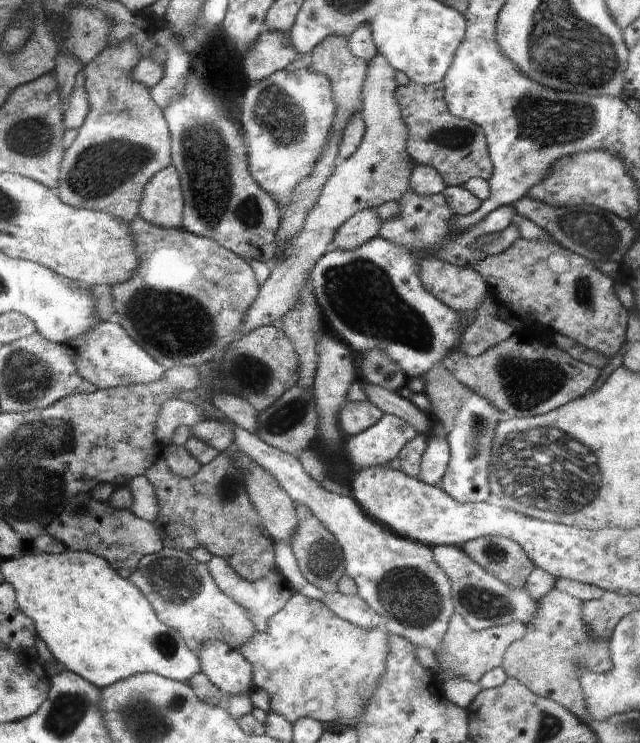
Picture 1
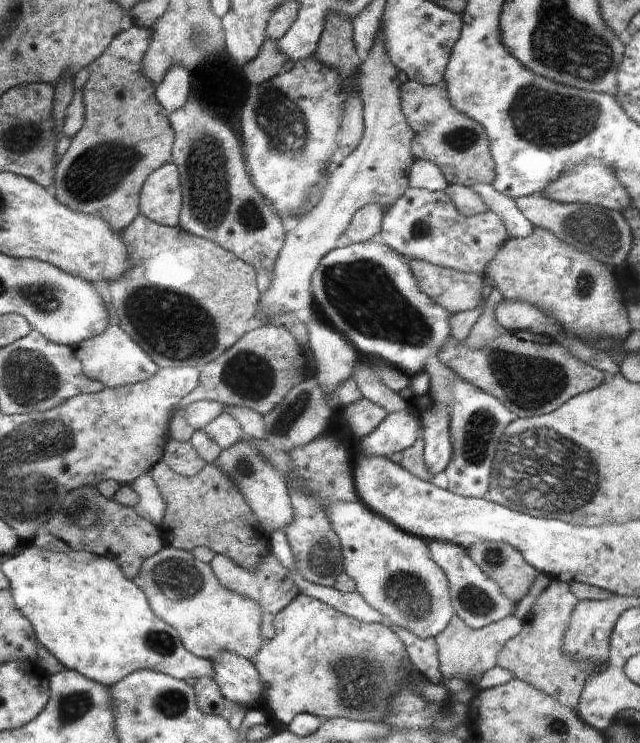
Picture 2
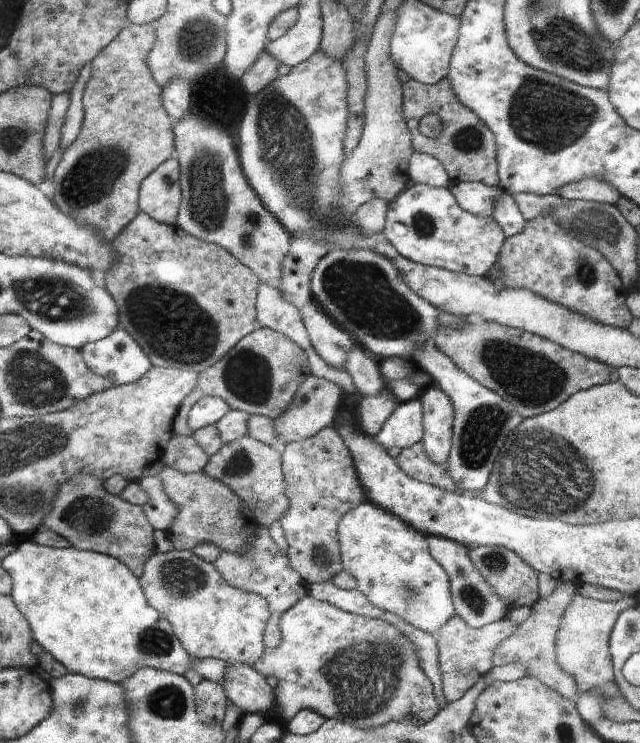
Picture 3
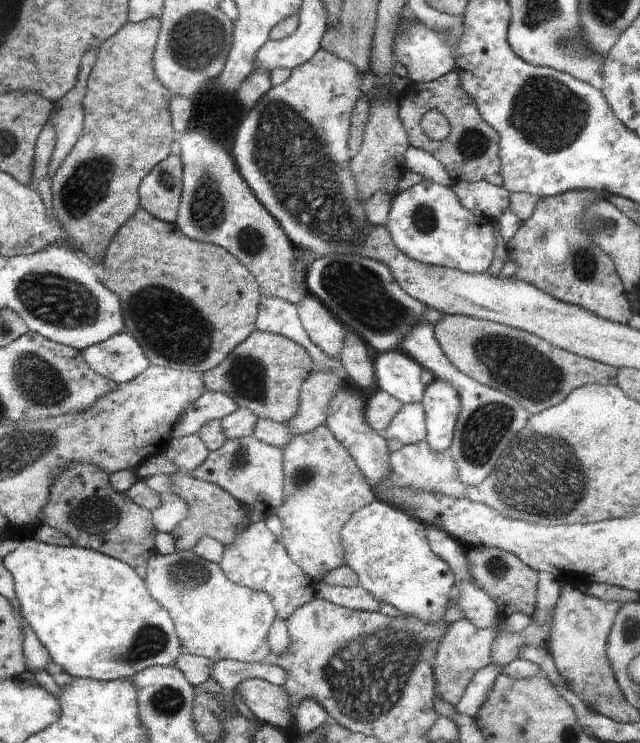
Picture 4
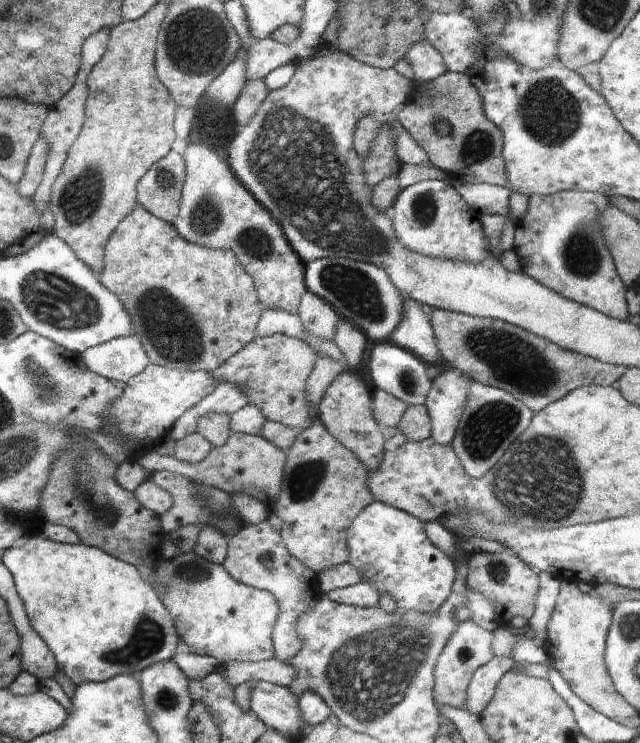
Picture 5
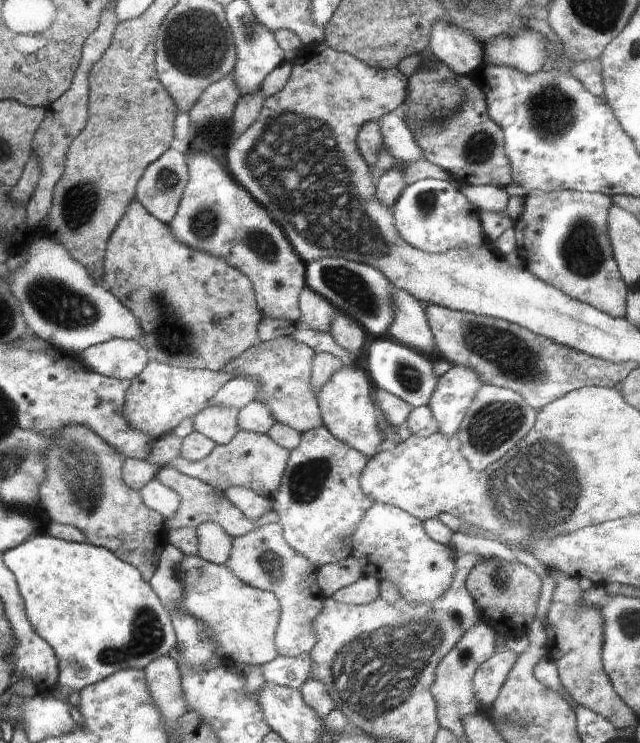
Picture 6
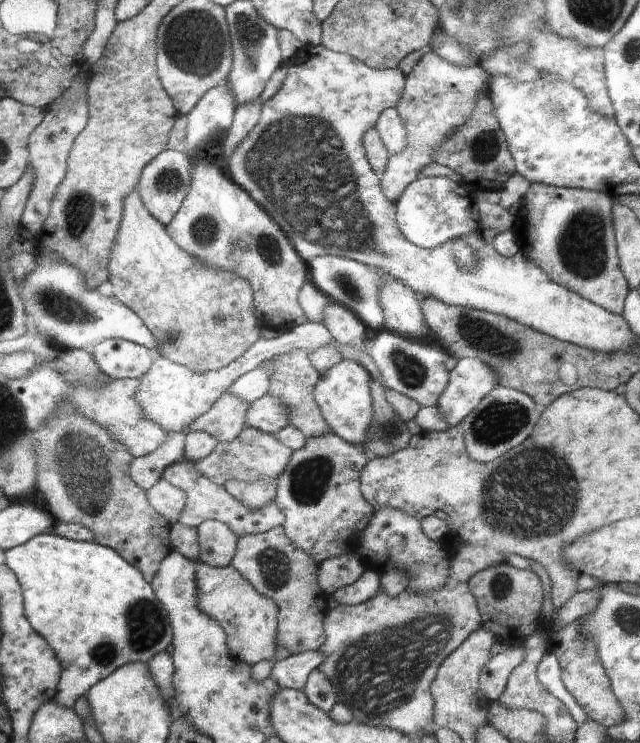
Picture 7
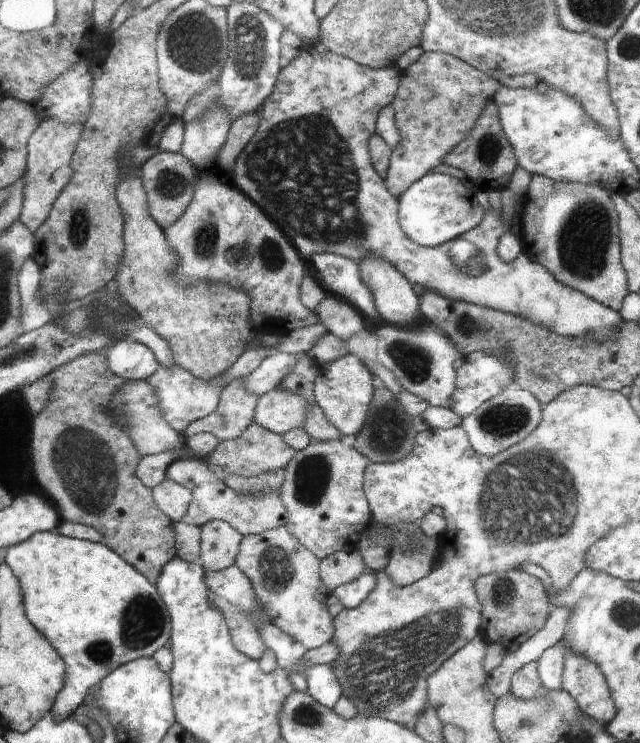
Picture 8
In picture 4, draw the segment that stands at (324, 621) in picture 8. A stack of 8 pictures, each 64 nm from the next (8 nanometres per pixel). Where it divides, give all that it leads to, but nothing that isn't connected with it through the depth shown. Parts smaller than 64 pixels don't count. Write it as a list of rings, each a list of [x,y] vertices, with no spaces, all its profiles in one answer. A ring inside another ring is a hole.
[[[264,520],[250,524],[226,545],[219,565],[232,582],[270,595],[276,616],[269,628],[267,641],[271,648],[271,656],[279,657],[284,654],[291,643],[287,631],[288,619],[297,608],[316,598],[316,580],[309,577],[290,558],[284,543],[270,532]]]

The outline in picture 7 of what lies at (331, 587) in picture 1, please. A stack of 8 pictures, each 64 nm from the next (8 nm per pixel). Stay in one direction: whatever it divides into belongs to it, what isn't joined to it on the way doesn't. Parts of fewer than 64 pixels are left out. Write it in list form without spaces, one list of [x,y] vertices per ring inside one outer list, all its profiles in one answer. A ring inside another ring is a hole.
[[[337,434],[306,439],[305,445],[293,451],[286,468],[277,478],[277,493],[273,500],[284,513],[283,529],[286,536],[318,564],[330,557],[356,552],[359,536],[368,526],[374,507],[371,507],[360,490],[360,478],[370,456],[358,445],[342,440]]]

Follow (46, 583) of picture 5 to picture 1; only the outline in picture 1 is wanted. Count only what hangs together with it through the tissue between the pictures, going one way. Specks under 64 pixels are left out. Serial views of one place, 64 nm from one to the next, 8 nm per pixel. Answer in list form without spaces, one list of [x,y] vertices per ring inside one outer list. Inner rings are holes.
[[[30,546],[23,555],[15,559],[6,559],[1,562],[2,574],[6,583],[10,583],[16,593],[15,601],[19,609],[28,617],[36,629],[36,635],[40,637],[53,654],[55,660],[62,668],[75,672],[85,678],[88,682],[95,684],[97,687],[107,687],[113,685],[116,681],[128,678],[136,673],[156,673],[163,677],[168,677],[177,681],[188,682],[196,673],[201,672],[201,662],[199,656],[194,654],[185,643],[182,635],[173,628],[162,624],[158,620],[156,613],[150,601],[145,594],[140,592],[137,586],[134,586],[128,579],[122,578],[111,566],[110,563],[101,556],[95,555],[90,551],[73,551],[67,549],[58,554],[41,553],[33,550]]]

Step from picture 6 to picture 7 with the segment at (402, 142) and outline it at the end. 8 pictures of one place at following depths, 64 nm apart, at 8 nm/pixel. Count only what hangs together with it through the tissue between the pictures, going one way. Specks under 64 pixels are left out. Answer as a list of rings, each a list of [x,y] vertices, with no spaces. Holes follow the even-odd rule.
[[[388,107],[382,111],[375,127],[390,155],[405,151],[407,132],[394,107]]]

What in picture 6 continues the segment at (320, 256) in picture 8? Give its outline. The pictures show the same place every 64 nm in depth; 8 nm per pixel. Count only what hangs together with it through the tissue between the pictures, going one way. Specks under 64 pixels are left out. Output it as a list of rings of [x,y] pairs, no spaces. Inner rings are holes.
[[[338,256],[326,257],[306,264],[305,281],[310,289],[329,300],[334,308],[350,315],[360,326],[366,328],[372,336],[389,336],[388,329],[393,319],[392,284],[378,269]]]

